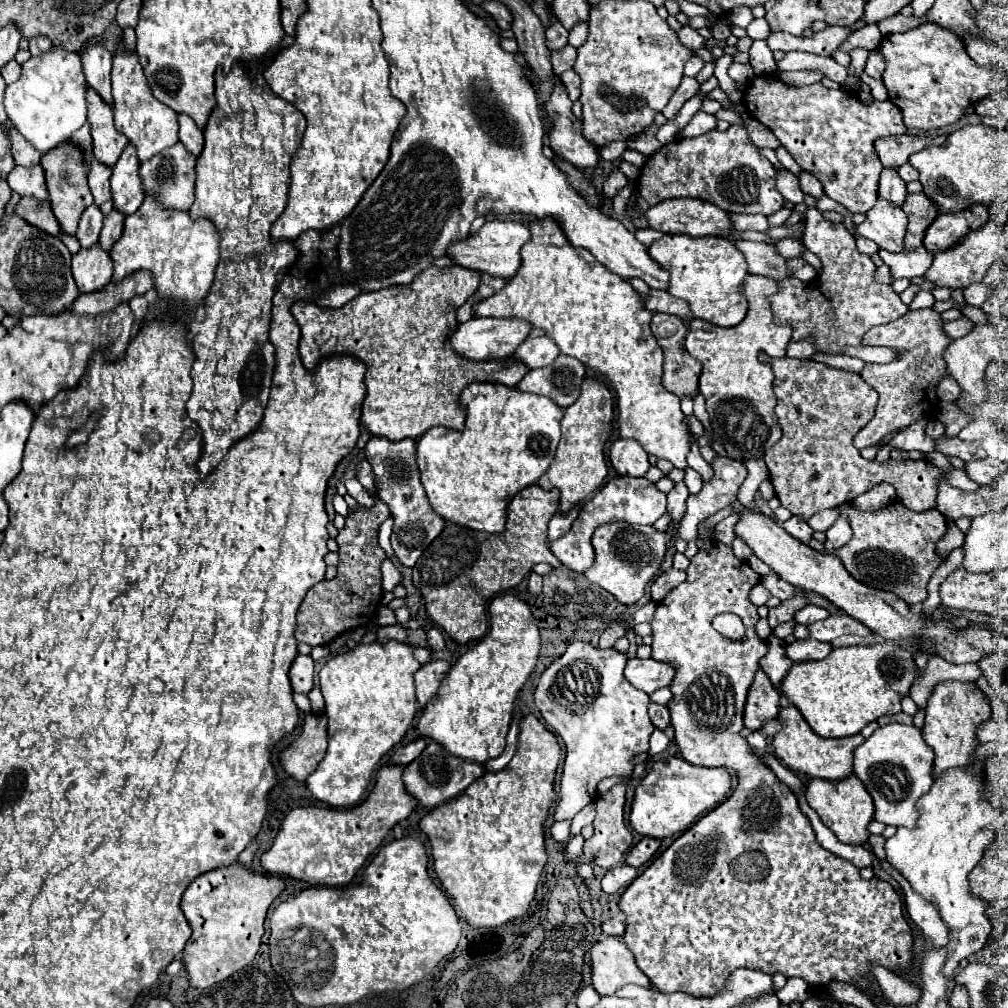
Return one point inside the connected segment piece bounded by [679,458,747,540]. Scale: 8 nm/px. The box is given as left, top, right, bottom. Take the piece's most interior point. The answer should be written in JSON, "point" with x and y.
{"point":[722,490]}

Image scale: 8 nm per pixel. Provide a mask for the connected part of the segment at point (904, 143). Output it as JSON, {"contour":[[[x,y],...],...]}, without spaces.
{"contour":[[[945,134],[943,136],[926,137],[926,136],[889,136],[889,138],[879,138],[875,142],[875,150],[881,158],[883,168],[899,168],[901,164],[907,162],[907,158],[923,148],[927,148],[929,144],[943,144],[945,142]]]}

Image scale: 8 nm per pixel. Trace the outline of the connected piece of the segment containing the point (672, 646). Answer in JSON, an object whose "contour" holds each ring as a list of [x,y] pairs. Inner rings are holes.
{"contour":[[[713,544],[711,550],[699,550],[693,558],[690,559],[689,568],[687,568],[687,580],[683,584],[679,584],[677,588],[673,588],[671,592],[667,592],[667,596],[657,604],[655,616],[651,620],[651,636],[653,636],[653,644],[651,644],[651,658],[659,660],[659,662],[667,662],[675,668],[675,678],[669,684],[673,698],[669,700],[667,708],[671,712],[671,724],[675,730],[675,744],[681,752],[681,758],[695,764],[695,766],[721,766],[721,768],[729,768],[737,774],[737,786],[733,790],[733,794],[719,804],[713,812],[705,814],[699,822],[695,822],[685,834],[681,834],[641,876],[637,876],[633,880],[633,884],[621,894],[619,898],[619,908],[625,912],[627,916],[627,932],[623,936],[625,944],[629,946],[629,950],[635,956],[637,966],[641,968],[641,972],[651,980],[651,984],[661,990],[661,992],[687,992],[691,996],[713,996],[717,992],[721,992],[725,988],[725,982],[729,978],[729,972],[737,970],[737,968],[753,968],[753,970],[761,970],[761,972],[781,972],[787,978],[803,978],[813,990],[817,988],[825,988],[831,980],[837,982],[845,982],[845,984],[853,984],[855,988],[859,988],[861,992],[865,992],[869,996],[869,1000],[873,1000],[873,1004],[889,1004],[883,998],[883,992],[877,984],[877,978],[873,976],[873,966],[885,966],[889,968],[893,974],[909,980],[909,970],[913,968],[913,936],[911,936],[911,928],[907,926],[903,914],[901,914],[901,898],[899,894],[893,890],[893,886],[889,882],[883,882],[879,878],[871,878],[871,880],[863,880],[859,876],[859,868],[855,868],[851,862],[839,858],[837,854],[825,850],[823,846],[817,844],[815,832],[811,828],[809,818],[801,812],[799,802],[795,798],[795,794],[787,788],[787,784],[783,784],[771,768],[767,768],[767,764],[753,752],[753,748],[747,744],[747,740],[739,734],[739,730],[743,728],[743,708],[745,708],[745,696],[749,690],[749,684],[753,684],[753,676],[759,670],[759,660],[767,654],[767,642],[761,640],[755,634],[755,624],[759,620],[757,614],[757,606],[753,606],[749,602],[749,590],[761,580],[761,576],[745,562],[739,560],[731,546],[727,544]],[[723,612],[733,612],[737,614],[747,632],[741,640],[731,640],[721,636],[715,628],[711,628],[711,620],[717,614]]]}

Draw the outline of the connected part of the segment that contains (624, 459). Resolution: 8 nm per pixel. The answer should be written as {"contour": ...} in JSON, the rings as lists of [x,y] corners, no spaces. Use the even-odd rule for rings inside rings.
{"contour":[[[615,440],[609,450],[609,460],[621,476],[645,476],[649,470],[647,452],[635,440]]]}

